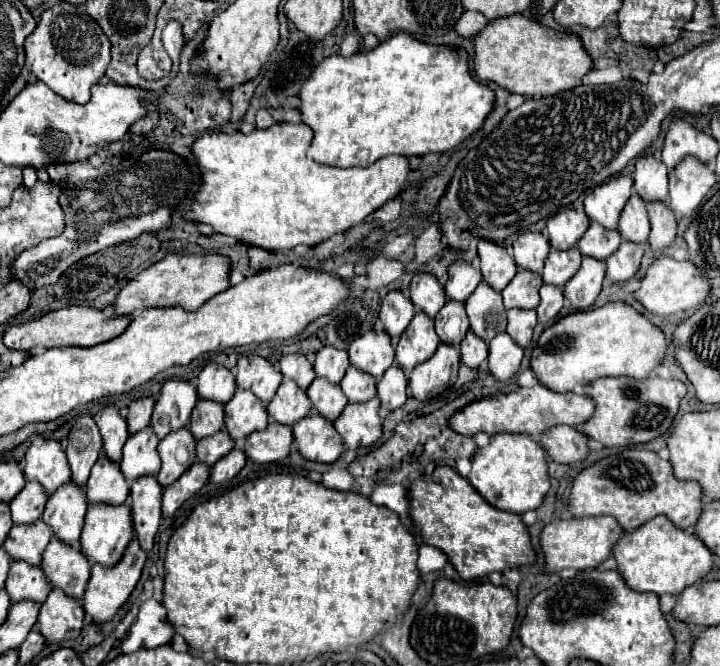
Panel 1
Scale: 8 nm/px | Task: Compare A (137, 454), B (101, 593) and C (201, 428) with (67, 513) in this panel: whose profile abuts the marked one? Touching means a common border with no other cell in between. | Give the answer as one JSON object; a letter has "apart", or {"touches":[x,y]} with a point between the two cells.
{"A":"apart","B":"apart","C":"apart"}

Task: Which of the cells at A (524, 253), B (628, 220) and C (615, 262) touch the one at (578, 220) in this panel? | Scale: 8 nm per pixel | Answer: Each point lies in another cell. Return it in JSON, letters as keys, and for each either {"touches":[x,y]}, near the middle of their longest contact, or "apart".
{"A":{"touches":[548,240]},"B":"apart","C":"apart"}

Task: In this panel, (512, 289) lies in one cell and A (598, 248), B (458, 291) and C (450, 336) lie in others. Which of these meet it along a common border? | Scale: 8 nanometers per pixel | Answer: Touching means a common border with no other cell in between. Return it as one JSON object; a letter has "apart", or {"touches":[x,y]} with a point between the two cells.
{"A":"apart","B":"apart","C":"apart"}

